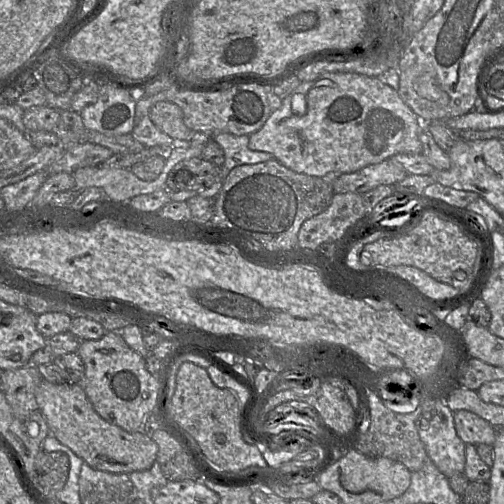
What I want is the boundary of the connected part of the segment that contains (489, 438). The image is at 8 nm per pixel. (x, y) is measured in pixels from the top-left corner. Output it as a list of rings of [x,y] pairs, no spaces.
[[[458,410],[453,412],[453,419],[456,433],[465,444],[493,445],[495,442],[497,429],[478,415]]]

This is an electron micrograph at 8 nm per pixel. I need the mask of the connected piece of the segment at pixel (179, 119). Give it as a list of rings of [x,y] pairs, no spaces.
[[[159,101],[149,111],[149,117],[155,126],[176,140],[189,140],[194,133],[183,119],[181,108],[171,101]]]

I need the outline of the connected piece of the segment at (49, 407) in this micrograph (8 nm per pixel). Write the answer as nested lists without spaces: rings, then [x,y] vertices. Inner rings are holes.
[[[43,379],[36,388],[35,398],[49,433],[90,467],[116,474],[130,474],[148,470],[156,461],[156,442],[144,432],[127,432],[103,419],[94,410],[81,383],[54,384]]]

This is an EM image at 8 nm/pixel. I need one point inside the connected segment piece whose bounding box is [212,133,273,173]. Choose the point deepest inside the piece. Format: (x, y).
(236, 150)

